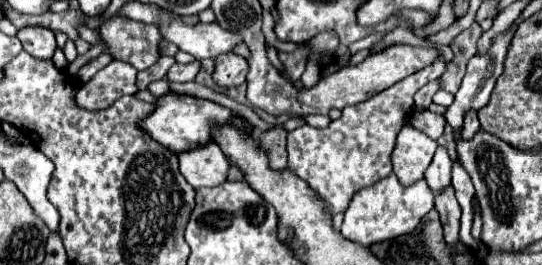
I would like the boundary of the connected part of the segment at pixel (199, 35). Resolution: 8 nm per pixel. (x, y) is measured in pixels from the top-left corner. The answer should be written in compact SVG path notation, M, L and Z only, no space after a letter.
M174 19L168 25L158 25L162 39L174 43L180 51L194 55L194 59L214 59L222 53L232 51L232 47L240 41L240 35L222 29L216 21L196 25L184 23L182 19Z

